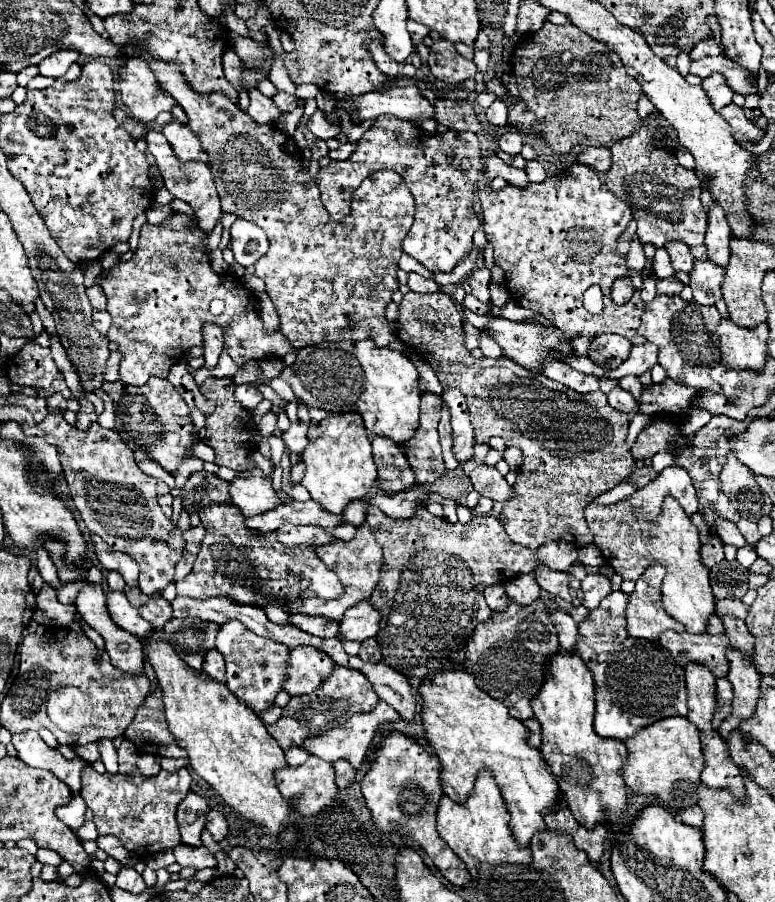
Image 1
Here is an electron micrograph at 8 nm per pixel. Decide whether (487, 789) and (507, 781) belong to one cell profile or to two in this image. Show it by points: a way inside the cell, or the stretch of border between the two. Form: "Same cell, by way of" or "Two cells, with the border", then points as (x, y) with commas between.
Two cells, with the border (463, 803), (473, 791), (477, 774), (482, 769), (489, 769), (494, 774), (494, 779), (509, 811)

